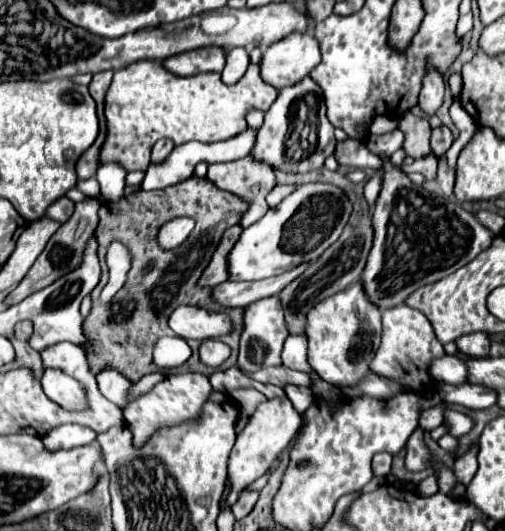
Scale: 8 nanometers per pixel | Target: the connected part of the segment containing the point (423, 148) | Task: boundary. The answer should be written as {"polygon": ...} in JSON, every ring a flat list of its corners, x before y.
{"polygon":[[410,111,399,118,399,128,405,134,403,149,413,159,432,153,430,147,431,127,428,120,413,115]]}

